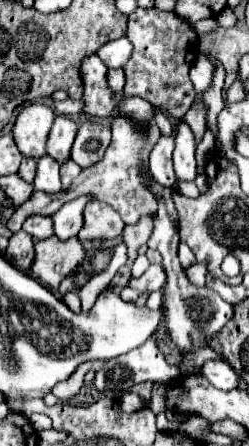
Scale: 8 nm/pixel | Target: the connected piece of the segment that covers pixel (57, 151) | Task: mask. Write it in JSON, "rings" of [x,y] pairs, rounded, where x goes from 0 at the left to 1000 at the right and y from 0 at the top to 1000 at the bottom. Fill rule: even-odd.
{"rings":[[[229,256],[213,287],[197,296],[197,318],[189,318],[189,345],[221,354],[229,363],[277,359],[277,336],[293,327],[293,314],[309,305],[309,278],[277,269],[269,260]]]}

